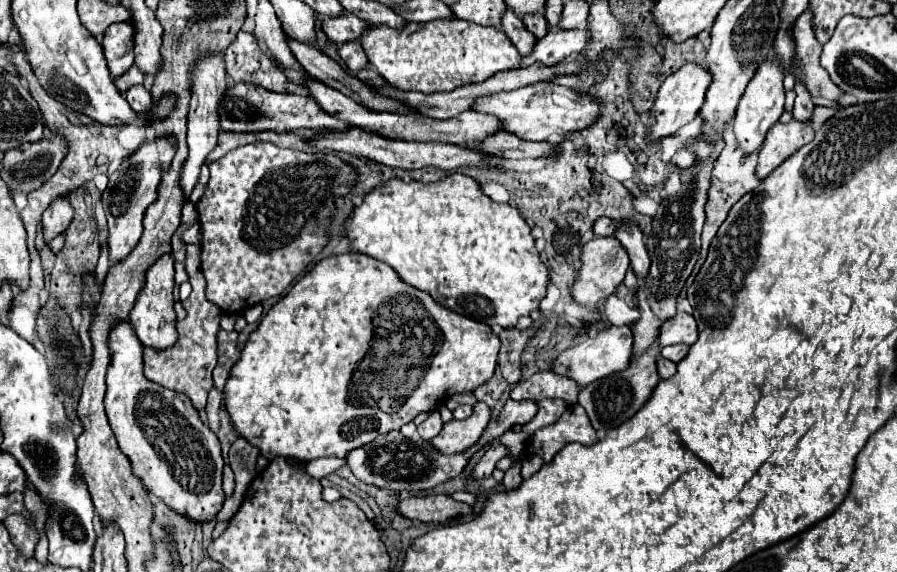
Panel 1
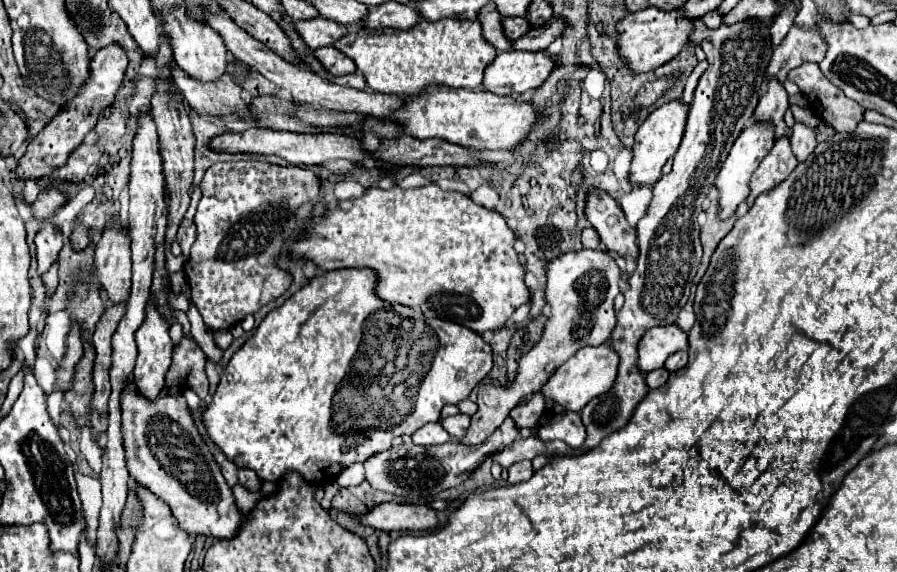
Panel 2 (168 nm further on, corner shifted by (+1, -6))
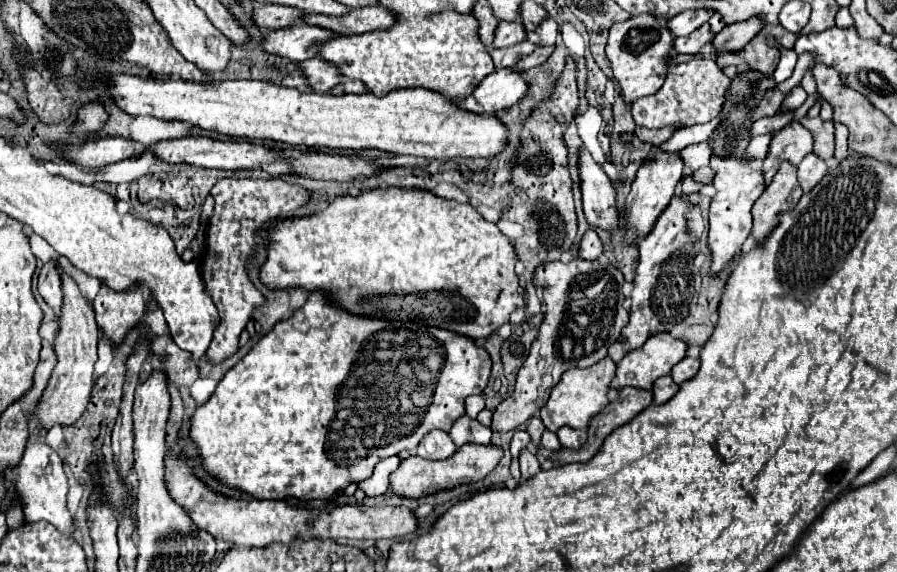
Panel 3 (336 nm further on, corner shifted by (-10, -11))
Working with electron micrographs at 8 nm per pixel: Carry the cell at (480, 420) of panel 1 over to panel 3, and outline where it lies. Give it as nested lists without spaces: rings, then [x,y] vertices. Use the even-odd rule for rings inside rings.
[[[571,259],[569,263],[547,261],[535,269],[533,285],[545,305],[545,317],[531,353],[519,369],[519,381],[515,381],[511,397],[507,397],[493,413],[493,431],[505,433],[527,423],[533,413],[547,403],[551,389],[569,367],[585,369],[607,357],[609,345],[619,339],[621,329],[629,321],[629,313],[623,309],[623,283],[623,275],[605,259]]]

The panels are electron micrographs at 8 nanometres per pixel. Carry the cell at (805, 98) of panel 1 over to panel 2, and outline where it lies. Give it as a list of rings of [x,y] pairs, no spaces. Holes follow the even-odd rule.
[[[796,122],[792,128],[790,142],[792,142],[792,152],[802,162],[816,148],[816,132],[814,132],[814,128],[806,126],[804,122]]]

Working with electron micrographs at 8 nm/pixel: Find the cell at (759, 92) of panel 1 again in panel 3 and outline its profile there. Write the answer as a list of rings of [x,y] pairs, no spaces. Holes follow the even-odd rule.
[[[711,155],[711,169],[715,171],[715,179],[713,185],[717,189],[711,207],[709,207],[709,237],[707,237],[707,247],[711,251],[711,269],[709,273],[713,277],[717,277],[727,265],[729,261],[733,261],[735,257],[739,257],[741,247],[745,243],[745,239],[749,237],[751,231],[751,207],[755,203],[755,199],[759,199],[759,195],[765,189],[765,181],[763,181],[763,173],[753,169],[747,161],[739,161],[739,163],[719,163],[717,155]]]

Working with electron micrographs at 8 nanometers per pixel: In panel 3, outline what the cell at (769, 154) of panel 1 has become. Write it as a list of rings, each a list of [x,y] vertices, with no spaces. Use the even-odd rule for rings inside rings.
[[[783,163],[771,185],[763,191],[763,195],[753,205],[753,229],[751,235],[755,245],[761,245],[767,235],[779,225],[779,215],[785,211],[793,211],[795,203],[799,203],[803,191],[795,179],[795,167],[791,163]]]

